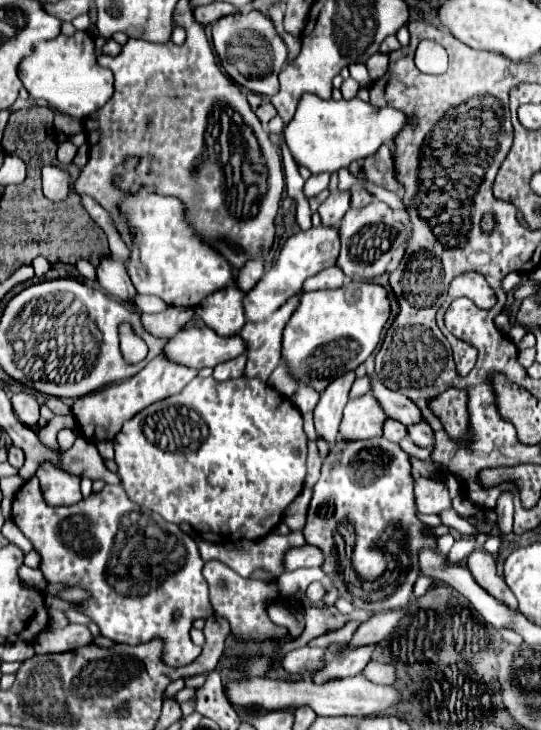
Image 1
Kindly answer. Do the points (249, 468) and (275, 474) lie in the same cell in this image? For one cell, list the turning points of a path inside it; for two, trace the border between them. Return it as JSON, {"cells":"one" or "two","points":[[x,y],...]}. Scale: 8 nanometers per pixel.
{"cells":"one","points":[[259,462]]}

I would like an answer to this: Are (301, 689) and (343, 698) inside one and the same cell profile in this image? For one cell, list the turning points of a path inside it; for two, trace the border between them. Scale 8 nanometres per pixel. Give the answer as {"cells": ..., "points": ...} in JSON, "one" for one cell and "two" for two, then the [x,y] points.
{"cells":"one","points":[[320,699]]}

